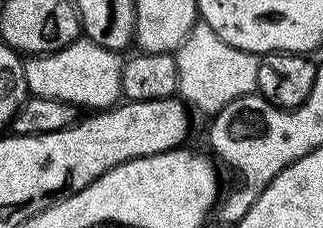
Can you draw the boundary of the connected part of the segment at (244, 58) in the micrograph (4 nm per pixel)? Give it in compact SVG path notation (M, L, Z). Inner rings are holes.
M201 21L195 23L173 56L178 74L177 98L191 108L199 107L206 117L213 117L224 105L257 92L259 56L252 51L236 49L236 45L228 45L228 41L224 41L224 37L220 37L212 25Z

